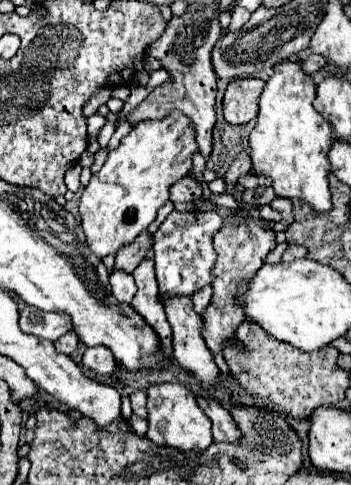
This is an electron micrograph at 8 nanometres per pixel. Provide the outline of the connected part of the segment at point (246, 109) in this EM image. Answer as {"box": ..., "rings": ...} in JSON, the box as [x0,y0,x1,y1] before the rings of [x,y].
{"box":[222,77,264,125],"rings":[[[250,77],[232,79],[222,99],[224,119],[232,125],[242,125],[252,121],[258,115],[258,99],[260,99],[262,87],[264,87],[264,81],[260,79],[250,79]]]}

